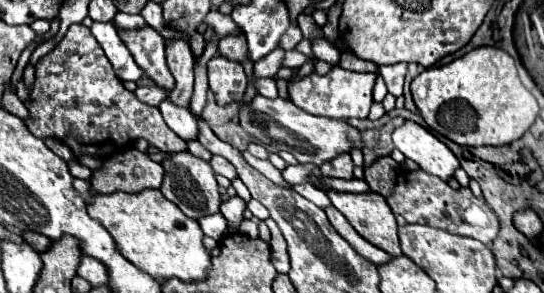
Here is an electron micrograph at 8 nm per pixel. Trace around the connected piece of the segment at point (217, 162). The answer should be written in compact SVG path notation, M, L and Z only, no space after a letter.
M213 155L213 159L211 159L209 163L211 163L211 167L213 167L213 171L215 171L217 175L225 175L229 181L235 181L235 179L237 179L237 171L235 171L235 167L233 167L225 157Z

